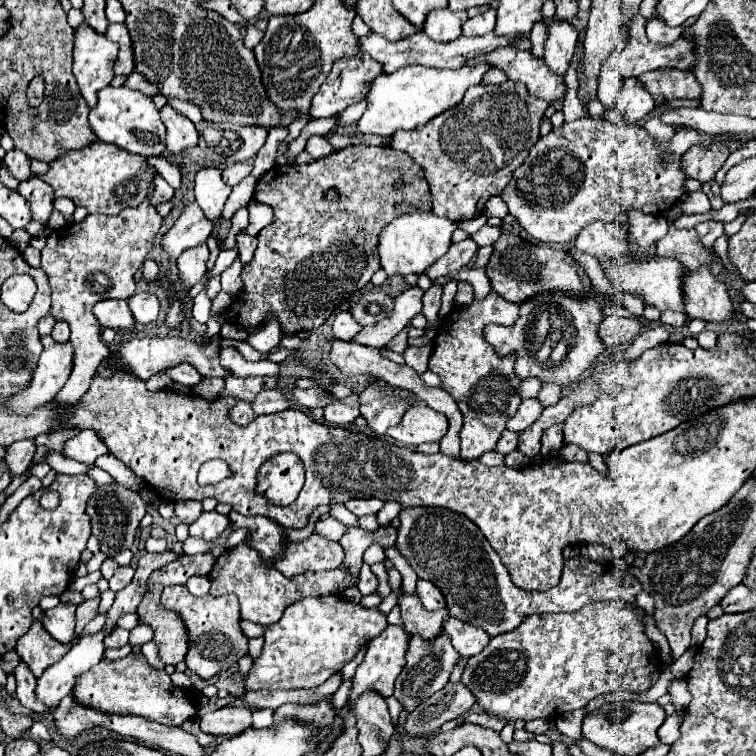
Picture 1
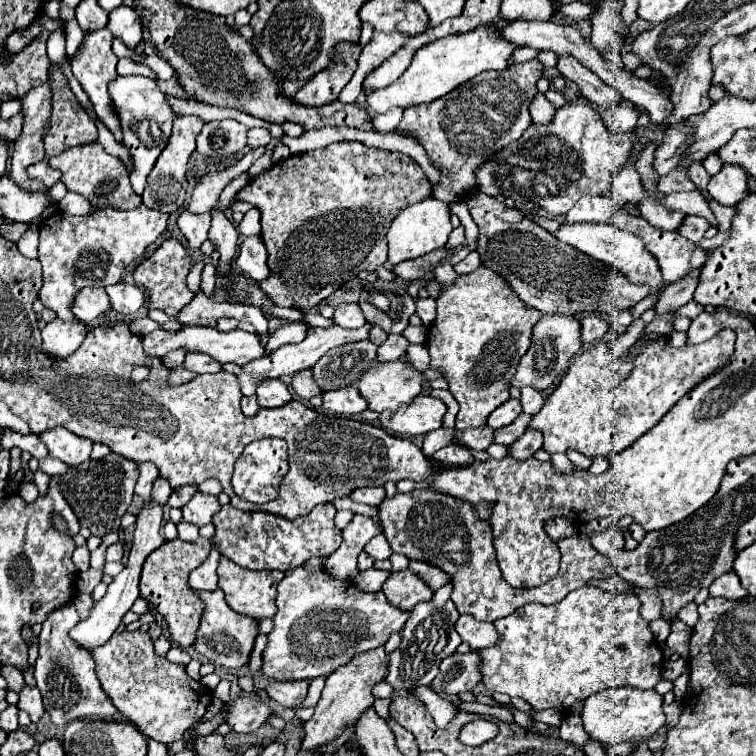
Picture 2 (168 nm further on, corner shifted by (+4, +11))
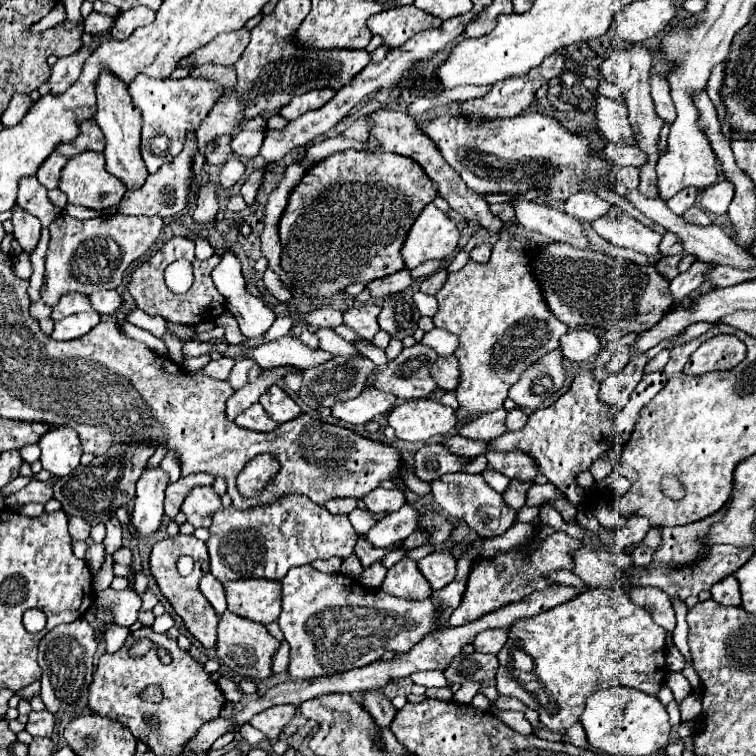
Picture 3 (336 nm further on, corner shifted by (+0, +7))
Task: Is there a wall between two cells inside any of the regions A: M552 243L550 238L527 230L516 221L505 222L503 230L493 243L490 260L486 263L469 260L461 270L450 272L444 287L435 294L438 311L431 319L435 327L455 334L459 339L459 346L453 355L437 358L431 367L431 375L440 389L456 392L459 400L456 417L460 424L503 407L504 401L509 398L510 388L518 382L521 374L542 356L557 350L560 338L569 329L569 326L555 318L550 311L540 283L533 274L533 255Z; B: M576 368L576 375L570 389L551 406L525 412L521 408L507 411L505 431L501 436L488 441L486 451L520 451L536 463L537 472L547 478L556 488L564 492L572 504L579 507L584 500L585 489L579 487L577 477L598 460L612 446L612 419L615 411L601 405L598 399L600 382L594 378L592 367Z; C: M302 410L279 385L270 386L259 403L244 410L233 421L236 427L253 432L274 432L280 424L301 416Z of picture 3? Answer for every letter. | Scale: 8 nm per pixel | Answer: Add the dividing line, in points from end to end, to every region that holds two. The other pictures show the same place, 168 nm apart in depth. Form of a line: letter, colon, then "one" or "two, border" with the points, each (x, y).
A: two, border (453, 355), (456, 357), (459, 367), (459, 380), (456, 390)
B: two, border (528, 412), (527, 419), (522, 427), (514, 431), (505, 431)
C: two, border (260, 403), (265, 413), (279, 424)

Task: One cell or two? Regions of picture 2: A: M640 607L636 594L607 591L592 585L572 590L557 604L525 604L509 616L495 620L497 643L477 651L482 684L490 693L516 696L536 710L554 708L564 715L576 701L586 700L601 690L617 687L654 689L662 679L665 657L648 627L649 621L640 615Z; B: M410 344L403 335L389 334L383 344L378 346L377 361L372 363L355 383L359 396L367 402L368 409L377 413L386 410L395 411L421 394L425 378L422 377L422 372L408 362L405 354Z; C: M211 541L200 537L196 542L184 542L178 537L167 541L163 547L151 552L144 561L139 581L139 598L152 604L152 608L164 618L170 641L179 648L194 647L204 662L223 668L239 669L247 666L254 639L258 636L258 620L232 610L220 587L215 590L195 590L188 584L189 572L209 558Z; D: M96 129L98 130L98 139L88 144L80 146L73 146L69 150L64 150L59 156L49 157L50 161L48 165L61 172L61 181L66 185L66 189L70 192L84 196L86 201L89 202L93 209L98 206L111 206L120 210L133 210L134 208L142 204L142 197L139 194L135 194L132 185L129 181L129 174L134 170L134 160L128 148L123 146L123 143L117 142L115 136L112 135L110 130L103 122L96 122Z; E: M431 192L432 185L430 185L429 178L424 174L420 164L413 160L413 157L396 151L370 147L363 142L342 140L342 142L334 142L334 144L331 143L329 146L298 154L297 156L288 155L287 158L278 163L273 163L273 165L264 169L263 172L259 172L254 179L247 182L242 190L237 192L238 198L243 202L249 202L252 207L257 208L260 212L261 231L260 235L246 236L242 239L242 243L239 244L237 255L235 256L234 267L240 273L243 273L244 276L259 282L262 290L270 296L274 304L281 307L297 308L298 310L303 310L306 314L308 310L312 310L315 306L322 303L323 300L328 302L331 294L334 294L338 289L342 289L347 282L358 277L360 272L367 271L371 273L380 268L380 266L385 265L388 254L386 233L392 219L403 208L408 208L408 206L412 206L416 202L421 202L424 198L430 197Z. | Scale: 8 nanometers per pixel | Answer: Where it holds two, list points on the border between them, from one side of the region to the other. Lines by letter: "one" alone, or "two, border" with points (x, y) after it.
A: one
B: two, border (404, 355), (402, 354), (393, 360), (377, 361)
C: two, border (191, 589), (202, 604), (198, 627), (192, 640), (193, 644)
D: two, border (96, 141), (109, 153), (115, 155), (129, 173)
E: two, border (260, 235), (266, 251), (268, 275), (259, 282)

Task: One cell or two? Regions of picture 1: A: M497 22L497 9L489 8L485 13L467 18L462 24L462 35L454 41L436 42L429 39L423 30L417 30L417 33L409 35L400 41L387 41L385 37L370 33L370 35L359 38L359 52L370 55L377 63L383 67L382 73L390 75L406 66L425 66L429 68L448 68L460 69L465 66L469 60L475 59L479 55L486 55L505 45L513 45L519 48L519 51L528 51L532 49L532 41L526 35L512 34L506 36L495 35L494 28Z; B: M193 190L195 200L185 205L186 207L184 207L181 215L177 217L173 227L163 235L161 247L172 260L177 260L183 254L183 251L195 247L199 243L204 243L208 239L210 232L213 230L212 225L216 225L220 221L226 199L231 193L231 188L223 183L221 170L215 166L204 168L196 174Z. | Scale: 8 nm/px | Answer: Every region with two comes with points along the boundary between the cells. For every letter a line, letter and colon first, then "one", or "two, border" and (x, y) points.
A: two, border (492, 32), (473, 37), (462, 35)
B: two, border (195, 199), (201, 211), (213, 224)

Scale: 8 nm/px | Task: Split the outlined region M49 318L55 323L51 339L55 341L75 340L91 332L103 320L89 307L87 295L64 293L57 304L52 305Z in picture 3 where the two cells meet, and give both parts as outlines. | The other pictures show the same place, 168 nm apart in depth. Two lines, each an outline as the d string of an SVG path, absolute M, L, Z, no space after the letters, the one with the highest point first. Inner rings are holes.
M64 293L57 304L52 305L49 318L54 323L59 322L72 314L79 314L82 312L92 312L92 308L89 307L89 300L87 295L79 293Z
M82 312L72 314L55 323L55 328L51 333L51 339L55 341L75 340L79 336L85 336L91 332L103 320L96 312Z

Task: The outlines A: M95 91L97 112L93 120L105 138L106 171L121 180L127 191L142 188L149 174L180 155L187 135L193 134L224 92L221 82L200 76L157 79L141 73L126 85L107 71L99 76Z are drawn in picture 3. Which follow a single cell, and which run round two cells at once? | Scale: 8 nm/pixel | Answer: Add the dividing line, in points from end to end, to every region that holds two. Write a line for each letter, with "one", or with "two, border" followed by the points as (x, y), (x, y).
A: two, border (128, 85), (129, 95), (140, 111), (142, 118), (140, 155), (149, 173)

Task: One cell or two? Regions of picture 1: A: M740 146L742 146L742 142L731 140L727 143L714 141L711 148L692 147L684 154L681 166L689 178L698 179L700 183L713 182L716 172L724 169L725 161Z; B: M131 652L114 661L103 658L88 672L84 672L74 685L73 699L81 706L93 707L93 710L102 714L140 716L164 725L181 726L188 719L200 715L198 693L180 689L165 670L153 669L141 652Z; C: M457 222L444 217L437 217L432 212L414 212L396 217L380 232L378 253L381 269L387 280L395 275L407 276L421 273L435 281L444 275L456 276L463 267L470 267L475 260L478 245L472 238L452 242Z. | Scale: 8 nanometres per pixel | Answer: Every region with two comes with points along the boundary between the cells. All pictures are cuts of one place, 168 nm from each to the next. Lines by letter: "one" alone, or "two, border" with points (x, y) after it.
A: one
B: one
C: two, border (453, 243), (440, 258), (421, 272)

